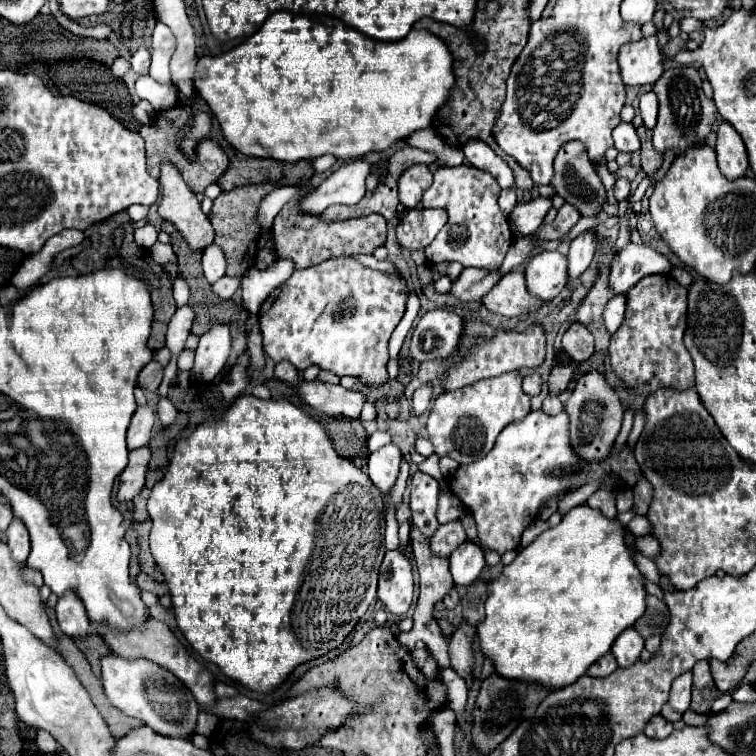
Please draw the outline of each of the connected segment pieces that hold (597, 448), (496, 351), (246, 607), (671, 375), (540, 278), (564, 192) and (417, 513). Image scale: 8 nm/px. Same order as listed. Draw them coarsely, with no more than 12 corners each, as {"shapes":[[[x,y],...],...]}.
{"shapes":[[[602,375],[578,379],[564,405],[570,445],[602,461],[624,407]],[[500,329],[452,367],[444,389],[536,369],[544,331]],[[290,401],[176,445],[150,551],[272,693],[376,599],[382,493]],[[648,275],[610,339],[624,387],[694,385],[686,289]],[[540,251],[526,265],[528,291],[552,301],[568,281],[566,257]],[[580,141],[554,159],[556,195],[598,217],[606,189]],[[412,475],[412,523],[424,535],[438,529],[438,483]]]}

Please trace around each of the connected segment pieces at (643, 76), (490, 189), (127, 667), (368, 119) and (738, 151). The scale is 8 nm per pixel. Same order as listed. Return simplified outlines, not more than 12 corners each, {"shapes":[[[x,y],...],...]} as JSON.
{"shapes":[[[656,35],[622,45],[624,85],[652,85],[666,55]],[[470,165],[440,167],[422,207],[448,223],[430,265],[498,267],[512,245],[500,185]],[[106,655],[102,687],[128,717],[192,737],[198,703],[168,669]],[[276,11],[200,57],[224,139],[360,159],[430,127],[450,51]],[[726,121],[718,125],[718,167],[726,179],[746,175],[746,147]]]}

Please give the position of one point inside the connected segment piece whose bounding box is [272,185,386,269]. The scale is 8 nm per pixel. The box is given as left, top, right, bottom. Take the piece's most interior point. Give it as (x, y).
(308, 240)

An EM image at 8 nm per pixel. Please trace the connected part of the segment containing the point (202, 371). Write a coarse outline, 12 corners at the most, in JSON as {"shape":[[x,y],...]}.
{"shape":[[214,325],[196,347],[194,375],[212,383],[230,355],[230,329]]}

